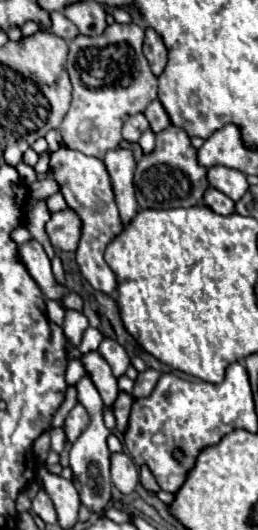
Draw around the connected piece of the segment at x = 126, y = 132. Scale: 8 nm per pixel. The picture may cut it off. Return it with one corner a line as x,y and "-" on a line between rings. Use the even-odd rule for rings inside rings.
136,114
136,116
130,116
124,124
124,130
122,130
122,138
130,144
138,142
138,138
142,136
142,132
148,130
148,124
146,124
146,118
144,114

